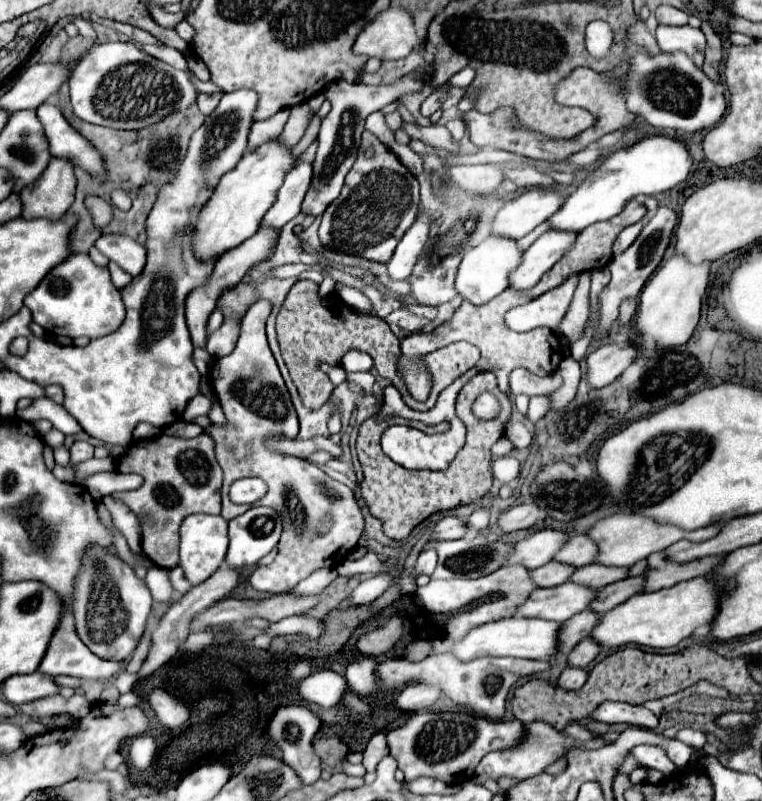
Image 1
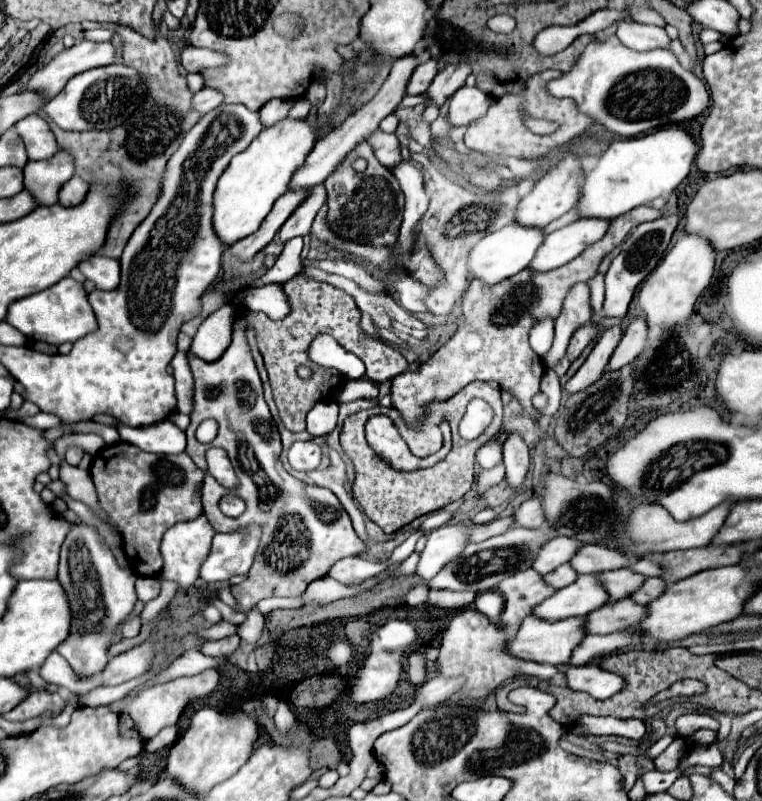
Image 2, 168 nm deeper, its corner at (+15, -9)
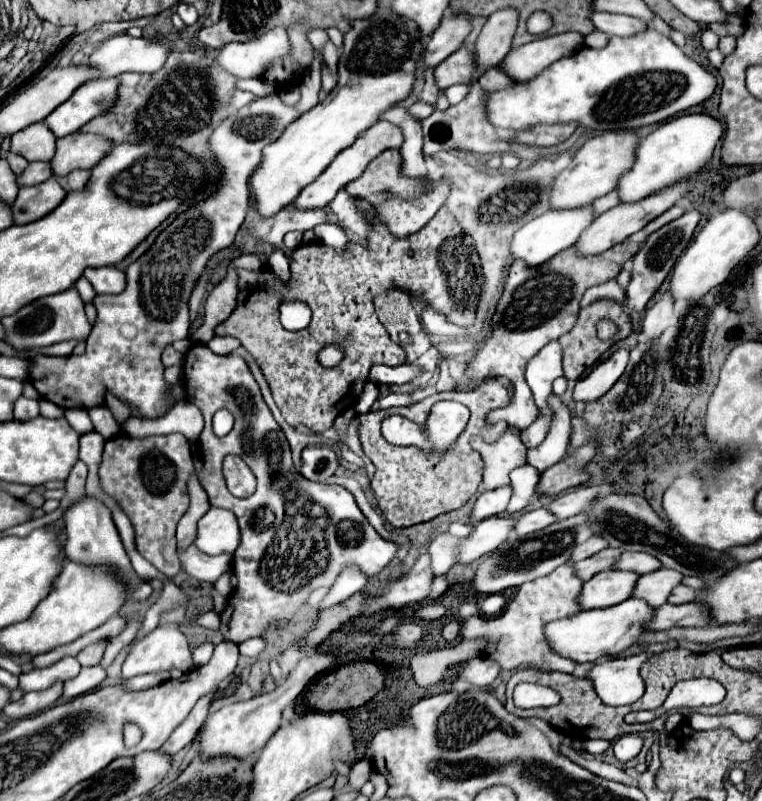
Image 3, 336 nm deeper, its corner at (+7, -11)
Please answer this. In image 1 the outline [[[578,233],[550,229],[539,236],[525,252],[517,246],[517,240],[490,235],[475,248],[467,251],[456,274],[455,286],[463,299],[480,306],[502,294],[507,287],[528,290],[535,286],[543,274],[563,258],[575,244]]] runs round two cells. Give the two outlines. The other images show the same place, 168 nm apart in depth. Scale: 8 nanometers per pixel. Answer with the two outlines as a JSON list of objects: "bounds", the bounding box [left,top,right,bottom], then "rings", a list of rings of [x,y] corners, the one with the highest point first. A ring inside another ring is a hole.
[{"bounds":[510,229,578,290],"rings":[[[550,229],[524,252],[522,265],[510,275],[510,288],[528,290],[563,258],[575,244],[578,233]]]},{"bounds":[455,235,524,306],"rings":[[[498,235],[487,236],[462,258],[455,279],[458,295],[477,306],[490,302],[510,287],[510,275],[522,265],[523,257],[524,251],[517,246],[517,240]]]}]

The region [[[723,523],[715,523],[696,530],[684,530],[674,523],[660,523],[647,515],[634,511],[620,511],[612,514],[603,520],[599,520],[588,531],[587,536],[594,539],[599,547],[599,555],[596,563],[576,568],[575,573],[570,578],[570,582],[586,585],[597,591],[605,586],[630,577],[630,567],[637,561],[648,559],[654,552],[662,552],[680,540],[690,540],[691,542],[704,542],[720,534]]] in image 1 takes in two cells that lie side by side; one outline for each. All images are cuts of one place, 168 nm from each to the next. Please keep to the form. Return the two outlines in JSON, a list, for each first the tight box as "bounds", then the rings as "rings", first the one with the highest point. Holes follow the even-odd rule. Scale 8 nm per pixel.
[{"bounds":[587,511,723,567],"rings":[[[620,511],[603,520],[599,520],[588,531],[587,536],[594,539],[599,547],[599,555],[596,563],[605,566],[631,567],[637,561],[648,559],[654,552],[662,552],[680,540],[691,542],[704,542],[720,534],[723,523],[715,523],[696,530],[684,530],[674,523],[660,523],[647,515],[634,511]]]},{"bounds":[570,563,630,591],"rings":[[[592,563],[576,568],[570,582],[586,585],[597,591],[605,586],[630,577],[630,567],[605,566],[605,564]]]}]

